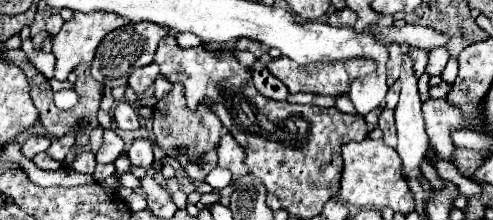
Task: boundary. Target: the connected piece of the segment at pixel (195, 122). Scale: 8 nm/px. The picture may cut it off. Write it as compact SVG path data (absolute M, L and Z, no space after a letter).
M174 86L172 92L158 104L154 106L154 118L152 118L156 146L164 154L174 156L182 164L184 172L196 184L204 182L208 172L218 166L218 146L220 146L220 138L222 138L222 122L218 120L218 116L214 112L208 112L208 108L198 108L196 112L192 112L186 106L184 90L180 86Z

